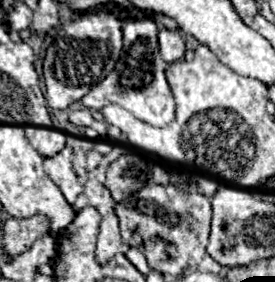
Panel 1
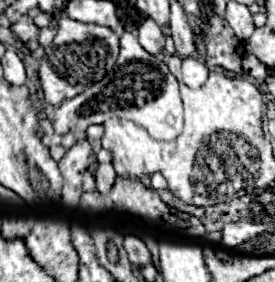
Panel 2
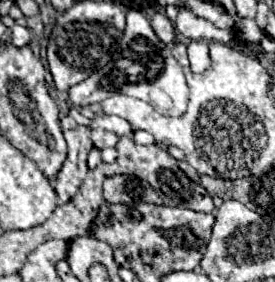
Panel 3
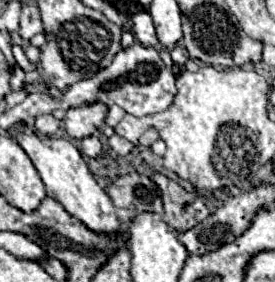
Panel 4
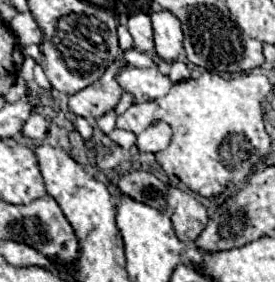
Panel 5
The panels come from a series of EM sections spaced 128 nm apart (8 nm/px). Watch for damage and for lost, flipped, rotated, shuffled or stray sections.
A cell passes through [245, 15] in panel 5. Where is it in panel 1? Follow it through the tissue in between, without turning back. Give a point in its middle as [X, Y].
[243, 5]

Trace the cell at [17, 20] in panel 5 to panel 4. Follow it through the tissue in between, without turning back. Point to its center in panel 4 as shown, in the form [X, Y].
[30, 19]

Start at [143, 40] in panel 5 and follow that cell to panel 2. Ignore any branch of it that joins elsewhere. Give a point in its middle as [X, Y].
[151, 38]

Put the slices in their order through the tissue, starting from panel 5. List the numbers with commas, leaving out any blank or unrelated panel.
5, 4, 2, 3, 1

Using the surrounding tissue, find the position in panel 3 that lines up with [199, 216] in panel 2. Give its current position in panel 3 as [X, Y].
[205, 191]

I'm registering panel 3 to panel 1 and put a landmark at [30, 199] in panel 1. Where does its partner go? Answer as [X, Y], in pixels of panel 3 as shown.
[27, 208]

